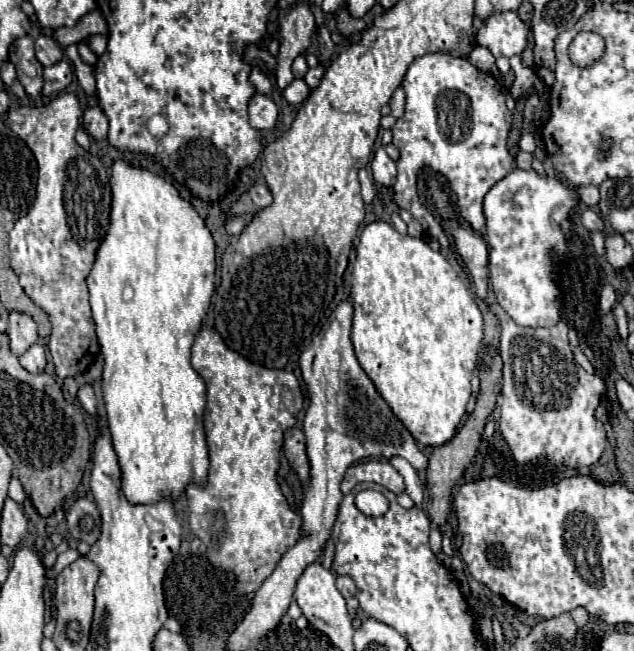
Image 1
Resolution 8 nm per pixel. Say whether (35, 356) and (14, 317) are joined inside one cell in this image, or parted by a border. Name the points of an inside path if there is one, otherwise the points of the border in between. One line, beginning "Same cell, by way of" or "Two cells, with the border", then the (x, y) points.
Two cells, with the border (18, 357), (21, 356), (21, 354), (24, 354), (27, 350), (29, 350), (31, 346), (34, 346), (36, 343), (40, 342)

